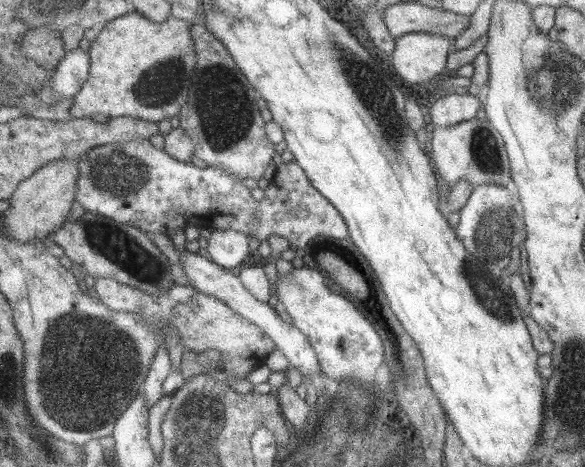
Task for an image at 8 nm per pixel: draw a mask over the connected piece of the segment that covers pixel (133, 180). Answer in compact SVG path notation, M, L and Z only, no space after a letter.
M150 139L132 142L114 142L94 147L88 156L79 161L80 178L77 201L84 210L112 217L121 223L134 222L144 232L164 233L172 238L180 229L206 227L211 231L234 229L264 242L270 234L286 238L298 248L306 249L316 235L344 238L347 224L336 207L312 184L306 171L293 157L286 156L278 166L270 183L262 190L264 196L258 201L250 188L226 169L199 168L190 162L178 160L165 150L158 150Z

